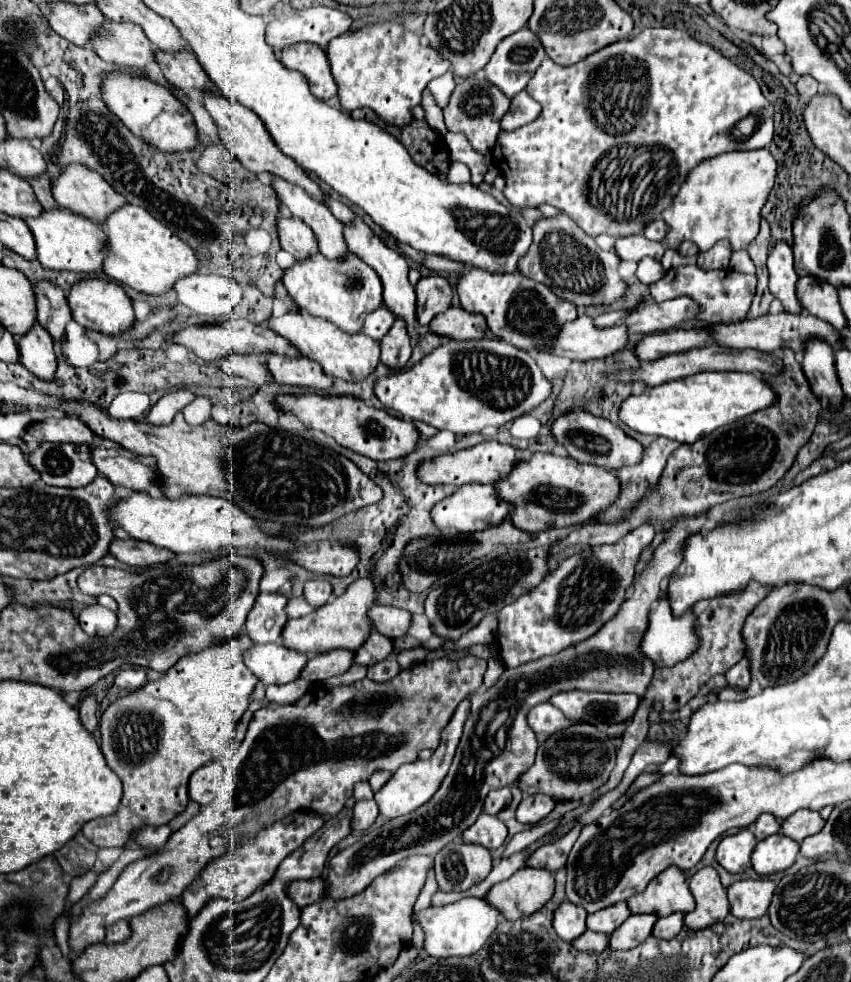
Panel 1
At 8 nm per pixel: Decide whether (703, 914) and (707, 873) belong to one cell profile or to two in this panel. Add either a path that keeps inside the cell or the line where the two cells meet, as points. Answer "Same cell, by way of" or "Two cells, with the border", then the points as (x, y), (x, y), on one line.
Same cell, by way of (702, 913)

